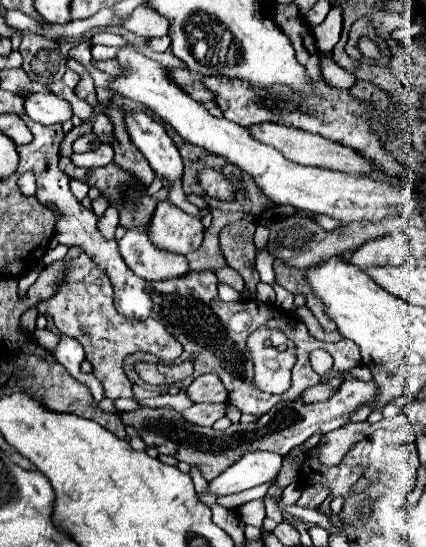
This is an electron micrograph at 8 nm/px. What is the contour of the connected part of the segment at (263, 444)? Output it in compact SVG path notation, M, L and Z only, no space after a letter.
M348 380L340 386L338 394L332 396L330 400L326 402L314 402L314 404L302 404L302 402L286 402L286 400L280 400L274 408L268 410L268 414L264 414L262 418L258 418L256 422L250 422L250 424L232 424L228 430L224 432L216 432L214 428L202 428L202 426L194 426L190 424L188 420L182 418L180 412L176 412L174 408L148 408L148 406L138 406L136 410L130 410L130 412L120 412L116 410L116 414L120 416L120 420L126 424L126 426L132 426L138 436L144 440L144 444L148 448L156 448L160 454L168 454L168 456L174 456L178 462L188 462L190 466L196 466L202 476L210 482L214 480L216 476L220 476L228 466L232 466L234 462L238 462L246 452L258 452L258 450L270 450L270 452L276 452L276 454L288 454L296 444L302 444L304 440L308 440L312 434L316 432L330 432L330 430L336 430L340 426L344 426L350 416L364 404L370 404L376 396L376 384L374 382L360 382L360 380Z

